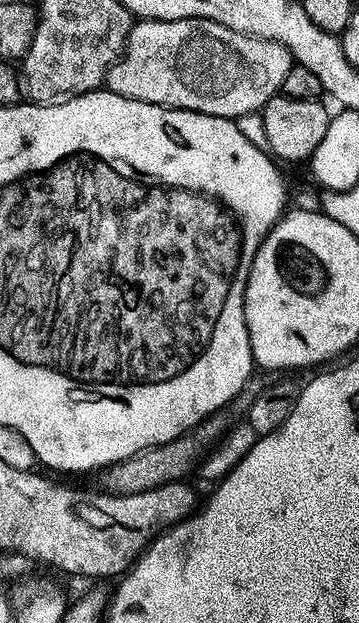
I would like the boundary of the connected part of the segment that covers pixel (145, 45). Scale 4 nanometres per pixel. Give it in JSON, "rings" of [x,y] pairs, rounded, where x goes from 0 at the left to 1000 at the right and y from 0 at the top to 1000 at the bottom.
{"rings":[[[382,32],[359,50],[348,82],[292,120],[290,140],[357,161],[440,167],[448,173],[504,173],[513,180],[663,189],[691,180],[724,181],[744,162],[780,149],[788,125],[799,125],[799,112],[819,101],[805,82],[777,67],[632,48],[632,42],[610,42],[596,32]]]}

